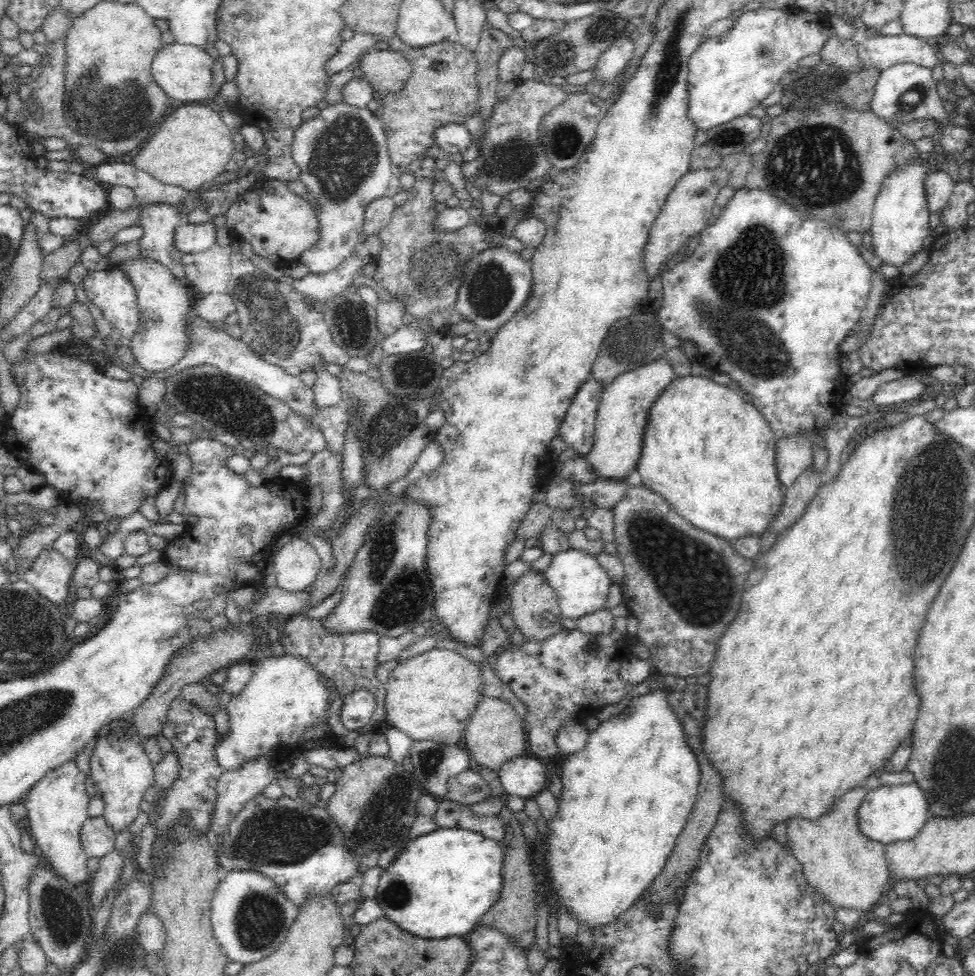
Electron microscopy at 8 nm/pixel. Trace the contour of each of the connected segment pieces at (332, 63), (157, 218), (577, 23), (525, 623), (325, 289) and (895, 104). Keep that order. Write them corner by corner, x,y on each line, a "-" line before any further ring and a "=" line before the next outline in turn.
355,32
350,39
343,41
338,52
327,60
325,70
329,74
335,74
350,66
354,66
355,61
363,54
374,50
374,45
380,40
369,32
=
158,203
140,206
138,210
138,225
144,230
138,240
141,256
164,265
174,277
183,281
186,278
185,264
180,260
183,254
174,244
175,228
183,222
178,209
=
613,11
598,12
595,15
570,21
556,34
543,38
533,45
539,65
552,77
564,77
581,70
590,70
596,64
598,57
623,35
624,28
620,28
620,24
626,25
626,23
626,20
=
529,568
520,575
511,586
508,587
510,594
510,611
516,622
516,627
520,629
526,639
536,640
536,643
542,643
552,634
562,630
561,624
563,617
559,602
553,588
547,583
542,571
=
367,235
364,242
356,246
351,255
340,263
336,270
322,276
308,274
304,278
296,278
292,282
292,289
316,301
324,302
333,299
349,289
356,277
363,272
369,272
375,266
380,249
380,237
=
892,62
881,71
870,103
871,111
885,122
900,124
920,118
934,118
940,125
951,121
951,101
940,97
936,81
932,77
932,68
920,66
913,62

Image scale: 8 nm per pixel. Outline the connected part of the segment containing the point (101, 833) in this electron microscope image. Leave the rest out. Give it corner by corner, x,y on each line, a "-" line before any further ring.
104,815
88,817
81,828
81,841
85,853
91,856
103,857
114,849
117,832
109,826

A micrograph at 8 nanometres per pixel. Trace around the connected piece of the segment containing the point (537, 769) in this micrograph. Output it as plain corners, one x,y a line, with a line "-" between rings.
534,755
517,757
506,762
498,776
502,788
510,796
534,798
542,789
546,788
546,780
551,764

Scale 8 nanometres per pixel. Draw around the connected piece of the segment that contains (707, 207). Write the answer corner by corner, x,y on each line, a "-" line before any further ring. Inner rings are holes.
718,166
716,169
689,170
678,180
672,193
668,195
662,211
658,214
654,226
650,229
651,233
644,247
644,269
650,280
656,274
662,274
663,269
668,265
668,255
680,250
680,246
690,240
687,236
696,236
698,232
707,228
707,221
712,216
712,209
715,208
718,200
717,196
722,188
729,186
730,178
732,173

